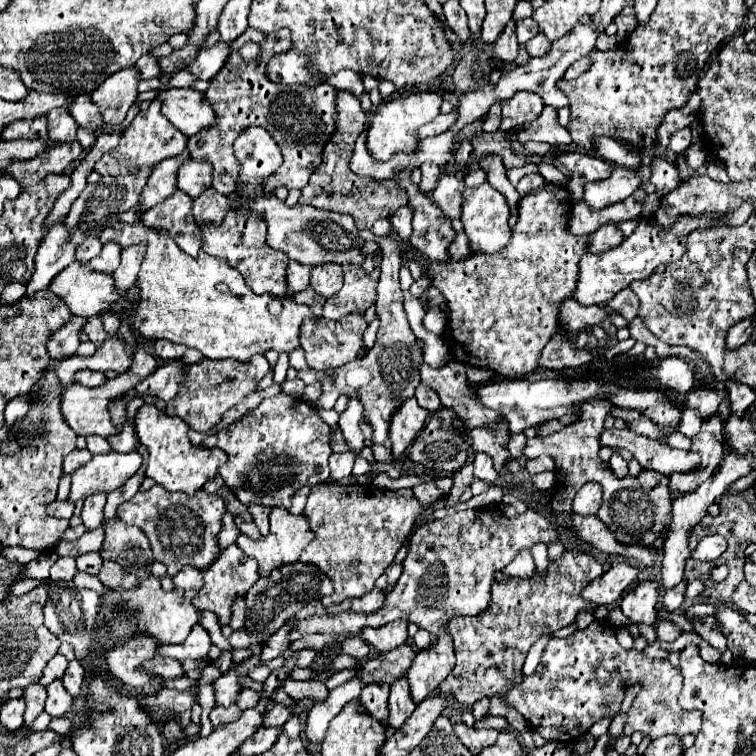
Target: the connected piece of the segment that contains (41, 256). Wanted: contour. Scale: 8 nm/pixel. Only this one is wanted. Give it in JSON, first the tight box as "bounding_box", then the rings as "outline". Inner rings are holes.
{"bounding_box":[26,219,76,295],"outline":[[[60,219],[60,223],[56,223],[56,227],[48,231],[48,235],[44,237],[38,249],[36,271],[32,279],[26,283],[28,295],[40,289],[48,289],[52,279],[76,259],[74,253],[76,253],[76,247],[68,243],[68,231],[64,231],[64,219]]]}

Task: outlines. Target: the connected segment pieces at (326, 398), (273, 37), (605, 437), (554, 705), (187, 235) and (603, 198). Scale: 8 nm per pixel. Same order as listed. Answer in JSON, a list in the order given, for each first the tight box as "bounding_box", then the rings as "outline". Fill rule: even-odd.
[{"bounding_box":[289,235,422,449],"outline":[[[394,235],[386,237],[376,237],[374,239],[380,245],[382,251],[382,261],[380,261],[380,279],[378,279],[378,299],[376,299],[376,317],[380,319],[380,327],[376,333],[376,345],[358,361],[354,359],[352,363],[346,363],[344,367],[330,369],[330,371],[316,371],[308,367],[304,351],[298,347],[296,351],[289,354],[289,363],[298,371],[298,377],[310,385],[314,381],[322,383],[322,395],[316,401],[318,407],[322,409],[332,409],[336,399],[340,395],[358,395],[364,403],[364,419],[372,425],[372,441],[376,445],[384,445],[391,449],[391,441],[388,441],[388,423],[392,419],[392,411],[404,403],[404,399],[414,397],[414,389],[420,385],[420,363],[422,359],[422,349],[416,347],[416,337],[406,321],[406,313],[402,307],[402,291],[400,291],[400,281],[398,281],[398,269],[400,269],[400,251],[402,245]]]},{"bounding_box":[188,27,336,197],"outline":[[[248,27],[232,45],[232,55],[228,63],[222,67],[220,75],[216,75],[210,81],[210,87],[206,91],[206,101],[214,109],[218,117],[218,125],[204,129],[188,139],[188,151],[192,159],[208,159],[214,167],[212,175],[212,189],[224,193],[226,197],[234,191],[238,191],[240,185],[240,167],[238,159],[234,155],[234,141],[244,131],[246,127],[258,125],[264,127],[272,139],[278,143],[284,163],[282,167],[272,173],[264,181],[264,191],[272,193],[278,187],[288,187],[288,189],[302,189],[310,175],[318,169],[320,165],[320,155],[324,145],[328,143],[332,131],[334,131],[334,121],[336,121],[336,89],[328,83],[322,83],[318,87],[288,87],[288,85],[278,85],[266,79],[266,63],[272,55],[284,53],[292,47],[290,31],[280,29],[276,33],[262,33],[258,29]],[[246,43],[258,43],[260,45],[260,55],[254,61],[244,61],[240,55],[240,47]]]},{"bounding_box":[600,427,700,477],"outline":[[[628,427],[622,431],[620,429],[604,431],[600,435],[600,443],[606,447],[628,449],[644,469],[660,471],[666,477],[682,471],[696,471],[696,467],[700,467],[700,457],[694,451],[672,449],[664,441],[654,441],[636,435]]]},{"bounding_box":[508,621,702,741],"outline":[[[594,621],[590,627],[578,629],[574,635],[570,635],[570,637],[566,637],[566,639],[550,639],[548,645],[546,645],[546,649],[544,649],[544,655],[542,655],[542,659],[540,659],[540,663],[538,663],[538,669],[536,669],[530,677],[524,677],[524,681],[518,685],[520,689],[514,687],[514,689],[508,693],[508,705],[512,705],[518,713],[522,713],[522,717],[524,717],[524,719],[534,727],[534,731],[538,731],[546,741],[574,741],[576,737],[584,735],[596,721],[600,721],[600,719],[604,719],[604,717],[610,717],[610,719],[616,717],[616,715],[620,713],[620,707],[622,707],[626,689],[632,687],[632,685],[640,685],[640,695],[634,697],[632,709],[628,711],[628,721],[626,721],[626,725],[624,725],[624,733],[626,733],[626,735],[632,735],[634,731],[642,731],[642,733],[648,735],[650,739],[658,739],[658,737],[662,737],[662,735],[678,735],[678,737],[684,737],[684,735],[688,735],[688,733],[690,733],[690,735],[696,735],[696,733],[700,731],[702,715],[700,715],[700,711],[684,711],[682,707],[678,707],[680,683],[682,683],[680,669],[674,667],[668,659],[650,659],[650,657],[646,657],[644,653],[640,653],[640,651],[636,651],[636,649],[630,649],[630,651],[622,649],[620,643],[616,641],[616,629],[614,629],[614,625],[610,625],[608,621]]]},{"bounding_box":[142,191,202,257],"outline":[[[176,191],[172,197],[164,199],[156,207],[142,213],[142,223],[152,229],[168,231],[174,243],[196,257],[202,247],[202,231],[192,223],[192,197],[182,191]]]},{"bounding_box":[584,167,642,209],"outline":[[[616,167],[612,177],[584,185],[584,199],[592,209],[604,209],[608,205],[624,201],[640,185],[642,185],[642,179],[634,169]]]}]

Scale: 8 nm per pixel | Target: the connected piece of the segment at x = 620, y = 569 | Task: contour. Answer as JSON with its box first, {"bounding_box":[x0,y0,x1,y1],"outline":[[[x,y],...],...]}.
{"bounding_box":[580,561,640,605],"outline":[[[614,561],[610,571],[602,573],[600,579],[588,583],[580,595],[596,605],[614,605],[620,595],[638,579],[638,573],[640,571],[626,561]]]}

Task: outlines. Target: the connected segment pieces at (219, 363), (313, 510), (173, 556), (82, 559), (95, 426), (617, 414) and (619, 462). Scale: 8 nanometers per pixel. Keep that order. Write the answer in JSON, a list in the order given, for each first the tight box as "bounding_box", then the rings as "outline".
[{"bounding_box":[166,355,270,431],"outline":[[[264,355],[252,357],[250,363],[238,363],[234,359],[211,360],[205,358],[202,362],[187,367],[186,378],[177,395],[166,405],[167,415],[182,415],[184,421],[194,431],[210,431],[220,419],[222,413],[230,407],[238,405],[244,397],[248,397],[260,383],[260,379],[268,373],[270,365]]]},{"bounding_box":[298,483,422,603],"outline":[[[370,483],[312,487],[304,517],[310,521],[310,529],[316,537],[298,561],[318,567],[332,579],[334,593],[332,597],[324,597],[322,603],[342,603],[344,599],[372,591],[376,579],[394,561],[396,551],[408,539],[420,511],[422,505],[410,489],[382,491]]]},{"bounding_box":[116,485,224,577],"outline":[[[160,485],[136,493],[130,501],[122,503],[116,512],[124,523],[140,527],[146,533],[150,545],[154,547],[154,559],[166,565],[166,573],[170,577],[186,565],[198,569],[212,565],[212,561],[220,555],[216,535],[220,533],[224,513],[224,501],[218,495],[210,495],[200,489],[190,497],[186,493],[168,493]]]},{"bounding_box":[76,553,102,575],"outline":[[[86,553],[86,555],[80,555],[76,559],[76,565],[78,565],[80,571],[98,575],[100,573],[100,567],[102,567],[102,557],[98,553]]]},{"bounding_box":[62,347,156,437],"outline":[[[140,347],[128,373],[118,375],[118,377],[110,379],[106,385],[96,387],[96,389],[88,389],[88,387],[82,387],[78,383],[68,387],[68,391],[64,391],[64,395],[62,395],[62,415],[64,415],[64,419],[70,423],[70,427],[78,435],[86,437],[86,435],[96,433],[96,435],[102,435],[102,437],[110,437],[112,433],[116,433],[116,427],[112,427],[108,403],[114,401],[114,399],[122,399],[130,389],[136,387],[136,383],[140,383],[140,379],[146,379],[148,375],[152,375],[152,371],[156,371],[156,359]]]},{"bounding_box":[610,407,642,423],"outline":[[[614,407],[614,409],[610,411],[610,417],[622,419],[622,421],[626,421],[626,423],[630,423],[632,419],[638,419],[640,415],[642,415],[642,413],[636,411],[636,409],[618,409],[618,407]]]},{"bounding_box":[610,453,628,477],"outline":[[[618,453],[612,455],[612,459],[610,459],[610,469],[614,471],[616,477],[626,477],[626,475],[628,475],[628,463],[626,463]]]}]

